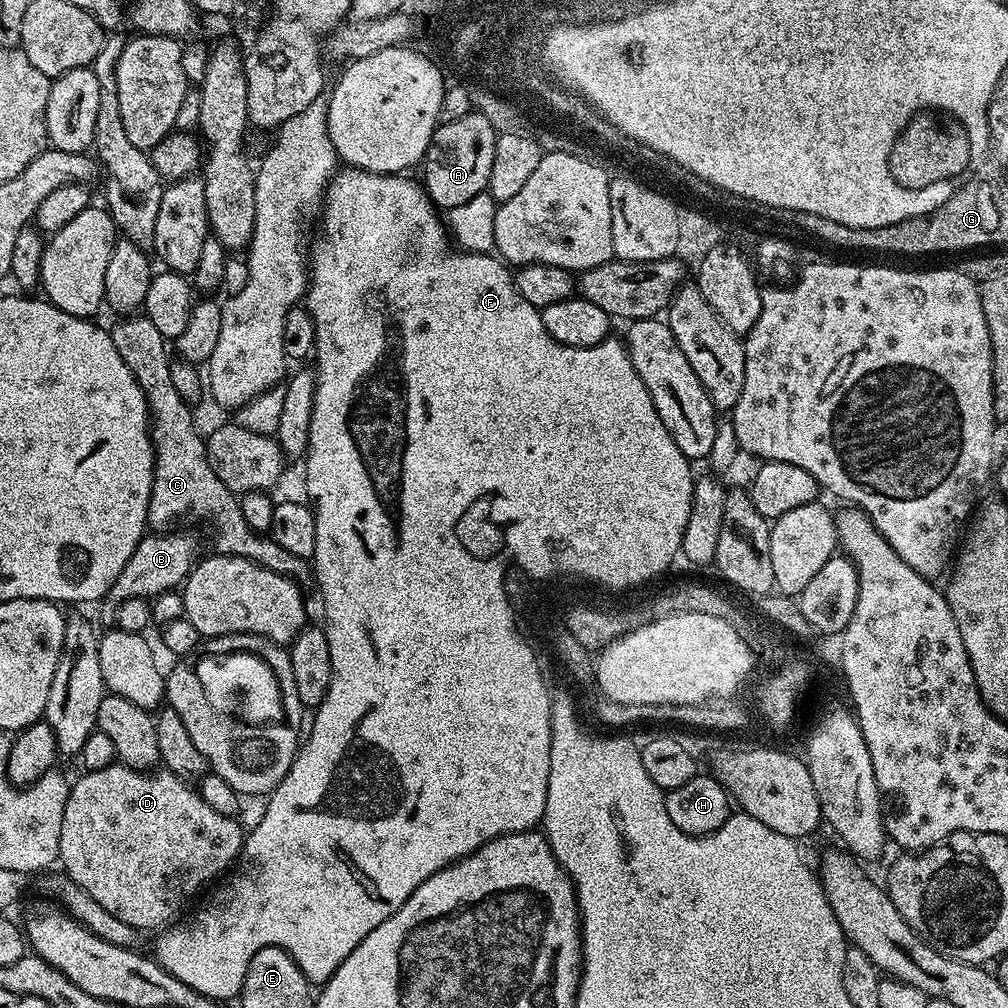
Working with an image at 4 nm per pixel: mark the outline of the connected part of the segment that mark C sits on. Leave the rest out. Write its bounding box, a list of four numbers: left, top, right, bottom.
[110,314,310,582]

